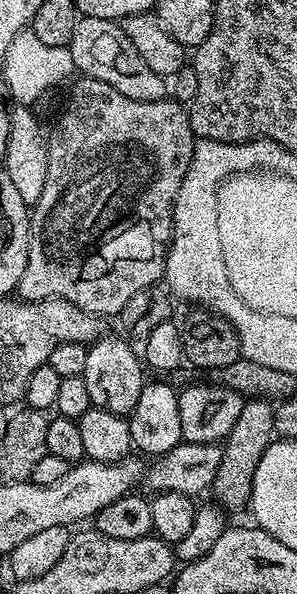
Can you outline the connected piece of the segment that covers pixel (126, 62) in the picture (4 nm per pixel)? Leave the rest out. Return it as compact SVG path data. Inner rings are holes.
M81 16L74 27L74 35L68 44L70 55L74 59L77 70L85 77L93 77L102 83L110 83L114 91L122 91L126 99L139 101L163 101L169 96L169 82L158 71L153 71L146 59L138 55L134 43L126 39L126 31L119 21Z

